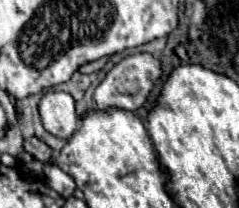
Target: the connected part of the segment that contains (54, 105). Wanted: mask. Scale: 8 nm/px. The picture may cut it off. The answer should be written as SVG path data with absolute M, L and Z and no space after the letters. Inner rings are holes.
M54 90L46 92L38 108L42 124L50 134L68 140L76 132L80 120L74 110L74 98L68 92L54 92Z

